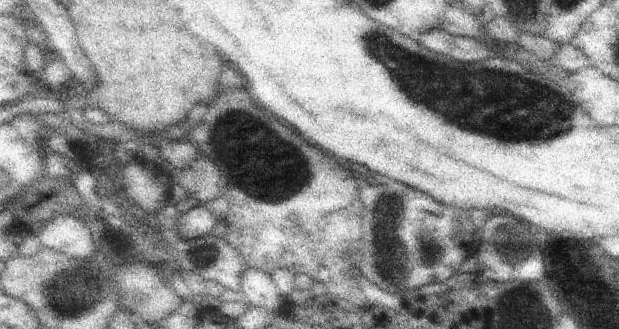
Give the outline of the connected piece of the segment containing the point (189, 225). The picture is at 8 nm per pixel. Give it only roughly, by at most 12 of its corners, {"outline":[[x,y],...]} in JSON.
{"outline":[[209,205],[194,206],[179,218],[181,239],[213,233],[218,220]]}

